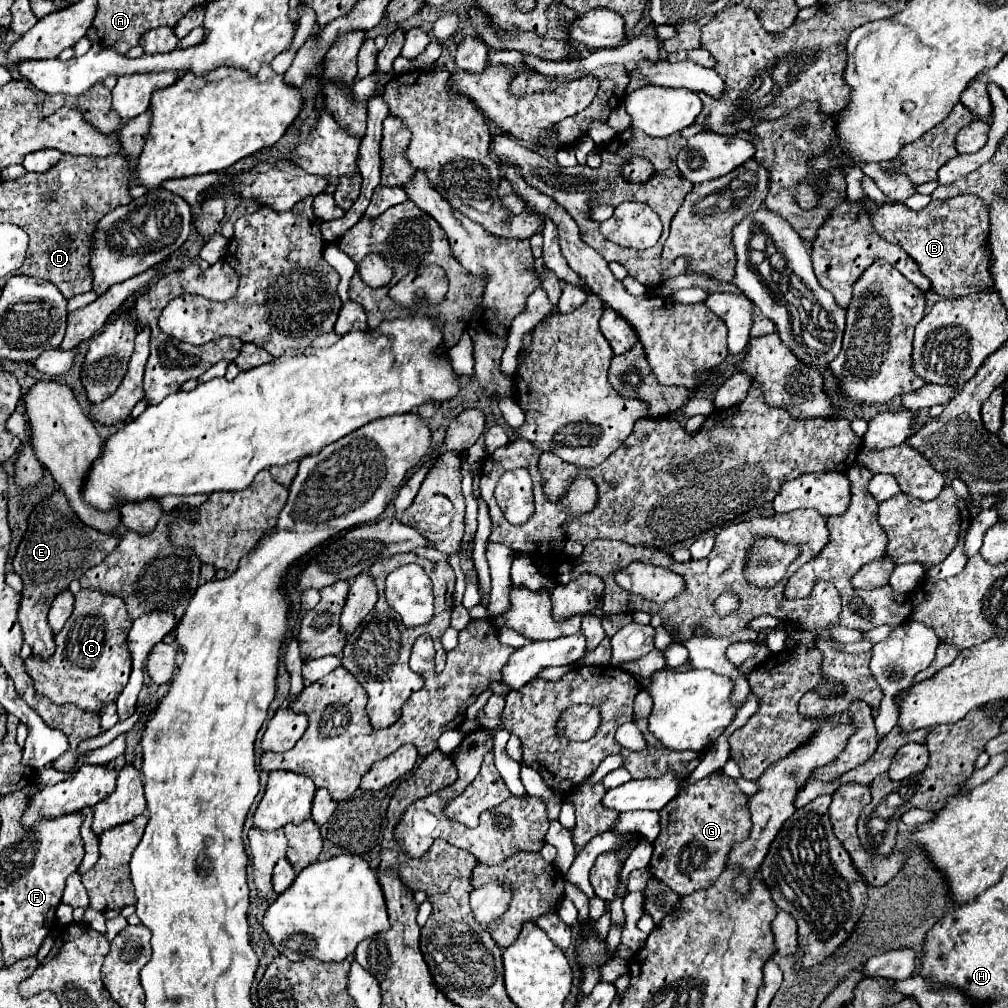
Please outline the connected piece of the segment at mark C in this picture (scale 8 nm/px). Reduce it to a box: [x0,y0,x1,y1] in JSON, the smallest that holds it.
[24,588,132,712]

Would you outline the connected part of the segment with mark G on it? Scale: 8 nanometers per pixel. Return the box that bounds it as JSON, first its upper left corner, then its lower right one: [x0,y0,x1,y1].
[652,770,748,896]

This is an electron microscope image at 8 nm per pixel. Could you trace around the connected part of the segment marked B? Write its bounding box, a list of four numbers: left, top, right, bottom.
[858,194,994,298]

